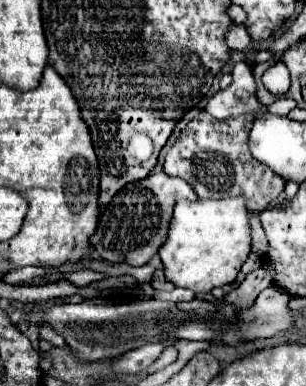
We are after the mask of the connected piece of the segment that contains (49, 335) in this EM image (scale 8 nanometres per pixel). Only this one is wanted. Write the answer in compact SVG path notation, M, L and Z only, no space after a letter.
M41 327L41 331L39 331L39 337L41 339L45 339L45 341L51 341L51 345L55 345L55 347L63 347L65 345L65 341L63 341L63 337L59 337L51 327Z

